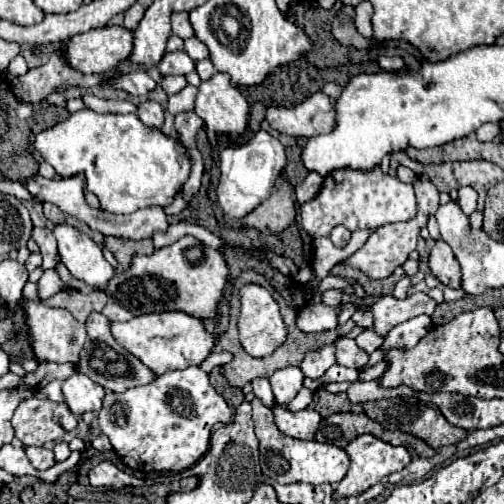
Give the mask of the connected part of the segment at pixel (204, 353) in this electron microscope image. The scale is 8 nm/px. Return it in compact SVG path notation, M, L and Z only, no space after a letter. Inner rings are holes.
M163 311L133 317L125 323L111 323L111 333L115 341L131 351L145 367L155 375L163 375L173 369L187 369L191 365L201 365L213 351L215 337L205 331L203 323L183 311Z

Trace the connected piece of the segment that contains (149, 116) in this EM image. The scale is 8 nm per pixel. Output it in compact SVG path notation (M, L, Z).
M145 101L143 105L139 105L137 115L139 115L139 119L141 119L147 127L155 127L155 129L161 129L161 127L163 127L165 111L163 111L163 107L161 107L159 103L155 103L155 101Z

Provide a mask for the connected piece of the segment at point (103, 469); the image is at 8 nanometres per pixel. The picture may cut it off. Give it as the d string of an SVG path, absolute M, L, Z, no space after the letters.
M101 461L97 467L93 467L88 473L90 485L93 487L113 487L112 489L119 490L123 487L133 486L129 485L129 475L118 469L111 461Z

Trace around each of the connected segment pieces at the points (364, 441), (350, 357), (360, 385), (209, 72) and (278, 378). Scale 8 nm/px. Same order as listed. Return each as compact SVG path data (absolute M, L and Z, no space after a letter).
M357 435L355 439L351 439L351 443L345 447L345 453L349 455L351 463L349 463L349 471L347 475L343 477L343 481L337 483L335 487L335 499L341 499L341 497L349 497L349 495L359 495L363 493L365 489L369 489L371 485L379 483L383 477L395 473L395 471L401 471L409 461L411 461L411 455L405 447L395 447L395 445L389 445L381 439L375 439L373 435Z
M339 337L335 343L335 357L337 357L337 363L343 367L361 367L367 363L369 355L357 347L355 339Z
M355 381L349 389L347 389L347 397L351 399L351 403L365 403L371 399L381 399L381 385L377 381Z
M203 59L203 61L199 61L197 63L197 69L195 69L197 73L199 73L199 77L201 77L201 81L207 81L209 77L213 77L217 71L215 71L215 67L211 65L211 61L209 59Z
M285 367L285 369L275 371L269 377L269 381L273 387L275 401L287 405L297 395L297 391L303 387L303 373L299 367Z

